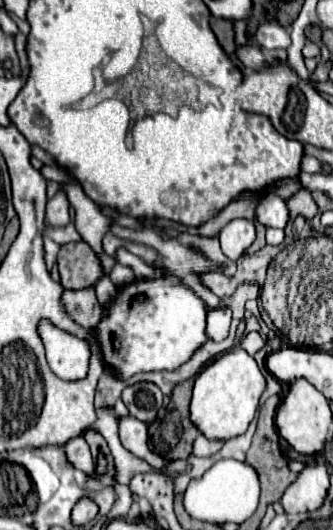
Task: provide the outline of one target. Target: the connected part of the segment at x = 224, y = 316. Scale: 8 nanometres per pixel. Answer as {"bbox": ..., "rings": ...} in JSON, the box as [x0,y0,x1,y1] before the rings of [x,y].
{"bbox":[206,308,232,340],"rings":[[[220,308],[220,310],[208,310],[208,326],[206,326],[206,334],[210,340],[224,340],[228,336],[230,330],[230,322],[232,322],[232,312],[230,308]]]}

